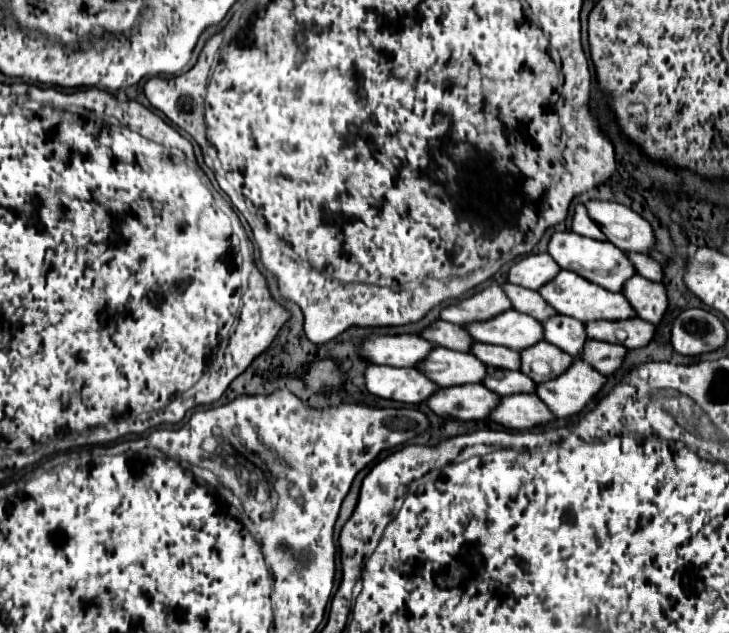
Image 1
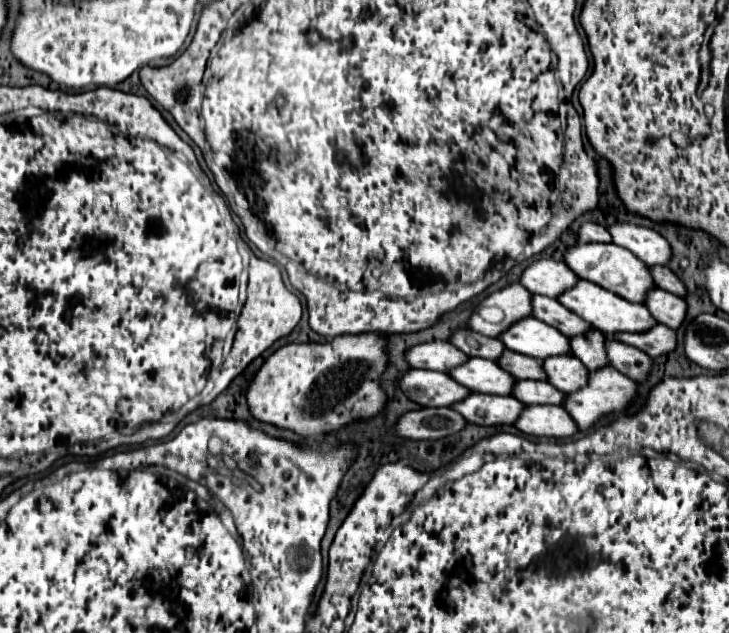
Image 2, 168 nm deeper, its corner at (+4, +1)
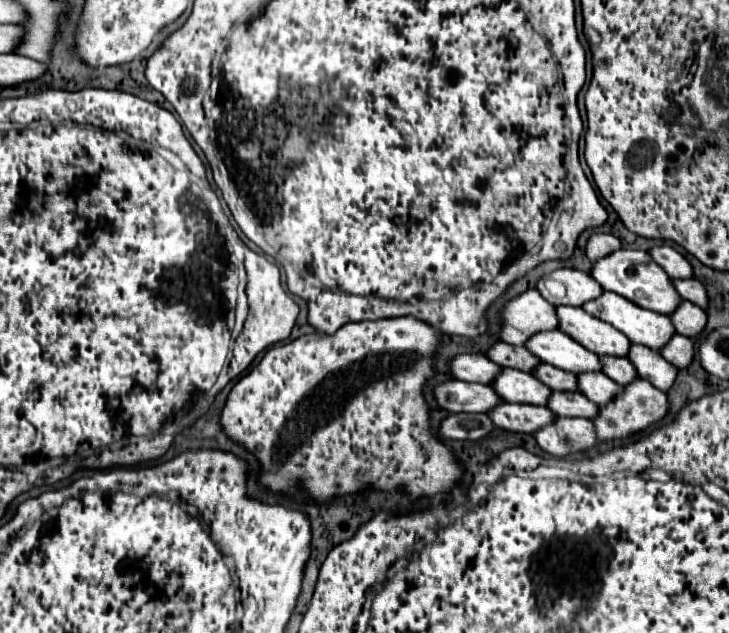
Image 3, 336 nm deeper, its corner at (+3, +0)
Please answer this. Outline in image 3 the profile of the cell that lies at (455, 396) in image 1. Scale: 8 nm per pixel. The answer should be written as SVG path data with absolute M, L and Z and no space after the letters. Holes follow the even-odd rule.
M503 402L495 410L487 412L497 428L509 432L523 432L533 434L545 426L549 426L557 416L551 414L545 406L531 406L531 404L511 404Z

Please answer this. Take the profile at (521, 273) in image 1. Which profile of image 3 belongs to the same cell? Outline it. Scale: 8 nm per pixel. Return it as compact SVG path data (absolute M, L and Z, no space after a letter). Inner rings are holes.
M561 268L543 276L537 290L553 306L583 306L605 292L591 274L571 268Z

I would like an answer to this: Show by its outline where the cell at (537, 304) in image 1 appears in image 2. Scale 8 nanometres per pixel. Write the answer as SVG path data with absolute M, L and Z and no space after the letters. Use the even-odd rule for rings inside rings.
M532 295L532 315L536 319L556 327L566 337L592 329L592 325L586 325L586 321L582 321L580 317L570 313L564 305L558 305L556 299L544 297L544 295Z

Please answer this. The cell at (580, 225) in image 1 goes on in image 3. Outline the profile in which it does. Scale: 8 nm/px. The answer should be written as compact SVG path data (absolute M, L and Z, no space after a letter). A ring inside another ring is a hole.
M593 234L587 242L585 254L591 262L597 262L599 258L609 256L617 250L621 250L621 242L615 236L611 236L611 234Z

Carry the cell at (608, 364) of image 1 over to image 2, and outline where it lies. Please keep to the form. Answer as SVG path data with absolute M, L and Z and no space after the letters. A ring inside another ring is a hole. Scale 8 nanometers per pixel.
M606 341L606 355L608 365L634 381L644 381L652 365L652 359L646 353L620 341Z

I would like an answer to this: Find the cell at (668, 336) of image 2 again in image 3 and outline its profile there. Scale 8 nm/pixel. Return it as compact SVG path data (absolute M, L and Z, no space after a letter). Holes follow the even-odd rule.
M675 334L671 338L671 342L661 350L661 356L677 368L687 368L693 362L693 356L695 356L693 340L685 338L681 334Z

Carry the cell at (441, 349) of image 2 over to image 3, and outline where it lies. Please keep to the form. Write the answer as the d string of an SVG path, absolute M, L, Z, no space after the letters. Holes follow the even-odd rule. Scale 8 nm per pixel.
M463 354L457 356L451 362L451 370L457 380L465 382L479 382L479 384L491 384L503 368L499 368L493 360L481 354Z

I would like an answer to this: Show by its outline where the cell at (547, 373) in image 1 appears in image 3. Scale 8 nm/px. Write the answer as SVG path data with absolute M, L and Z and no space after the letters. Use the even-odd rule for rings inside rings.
M579 374L579 392L583 392L591 402L599 406L607 406L615 396L621 394L621 386L613 382L609 376L601 374Z

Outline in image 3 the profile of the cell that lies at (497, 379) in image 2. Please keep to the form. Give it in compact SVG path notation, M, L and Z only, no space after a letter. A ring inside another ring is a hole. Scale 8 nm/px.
M503 368L503 372L493 382L493 390L505 402L535 404L535 406L547 406L547 400L551 396L551 388L545 386L541 380L537 380L527 372L511 368Z

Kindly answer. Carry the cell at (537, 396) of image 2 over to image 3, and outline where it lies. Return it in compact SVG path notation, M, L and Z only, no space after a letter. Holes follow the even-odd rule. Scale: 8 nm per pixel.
M553 392L547 404L557 416L565 418L595 418L599 414L599 406L587 400L581 392Z

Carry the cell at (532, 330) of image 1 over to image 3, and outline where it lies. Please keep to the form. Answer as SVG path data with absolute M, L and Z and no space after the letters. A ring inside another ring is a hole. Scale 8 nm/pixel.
M561 330L541 332L529 338L525 344L535 356L539 356L545 364L563 368L573 374L585 372L601 372L601 360L597 354L583 348L571 336Z

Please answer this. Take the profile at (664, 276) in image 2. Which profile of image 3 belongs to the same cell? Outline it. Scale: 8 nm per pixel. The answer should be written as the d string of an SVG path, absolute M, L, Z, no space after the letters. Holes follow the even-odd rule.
M691 278L691 280L673 280L673 284L675 284L675 288L677 288L677 292L681 294L683 300L689 300L689 302L701 306L703 310L707 310L707 306L709 306L707 290L699 280L695 280L695 278Z

